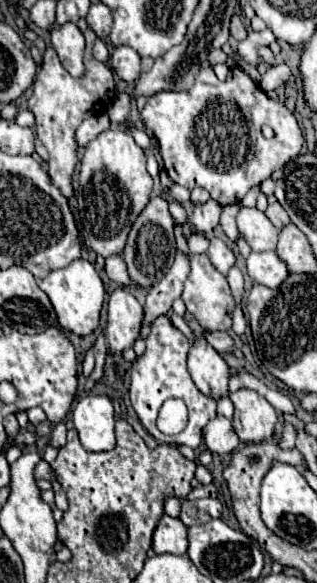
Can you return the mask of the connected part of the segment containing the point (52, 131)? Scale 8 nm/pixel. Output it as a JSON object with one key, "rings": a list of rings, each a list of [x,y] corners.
{"rings":[[[90,27],[86,29],[86,51],[84,51],[84,75],[82,77],[72,77],[60,63],[56,51],[48,47],[42,55],[40,69],[36,73],[34,81],[34,91],[32,97],[28,99],[28,109],[36,117],[36,135],[48,149],[48,175],[52,183],[62,191],[64,197],[72,197],[72,173],[78,163],[78,143],[74,139],[74,131],[78,125],[90,117],[90,115],[100,115],[102,111],[108,109],[112,97],[114,97],[114,75],[112,71],[96,61],[92,57],[92,45],[94,45],[94,31]]]}

